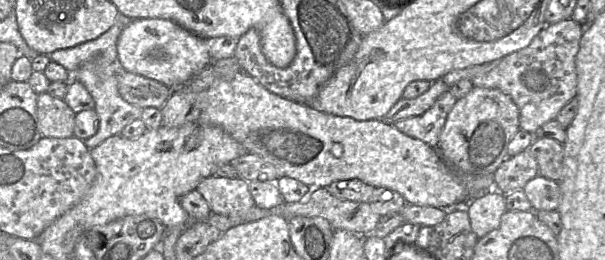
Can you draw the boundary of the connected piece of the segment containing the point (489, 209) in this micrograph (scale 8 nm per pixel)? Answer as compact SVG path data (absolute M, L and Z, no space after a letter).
M497 190L488 191L466 204L471 228L478 239L496 230L506 211L505 195Z

